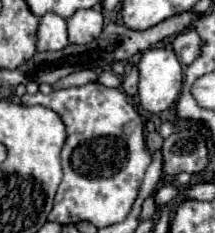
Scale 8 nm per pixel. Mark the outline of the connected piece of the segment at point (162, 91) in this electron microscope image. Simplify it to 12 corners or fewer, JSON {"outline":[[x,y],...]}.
{"outline":[[170,49],[138,61],[138,99],[162,113],[182,91],[182,65]]}

